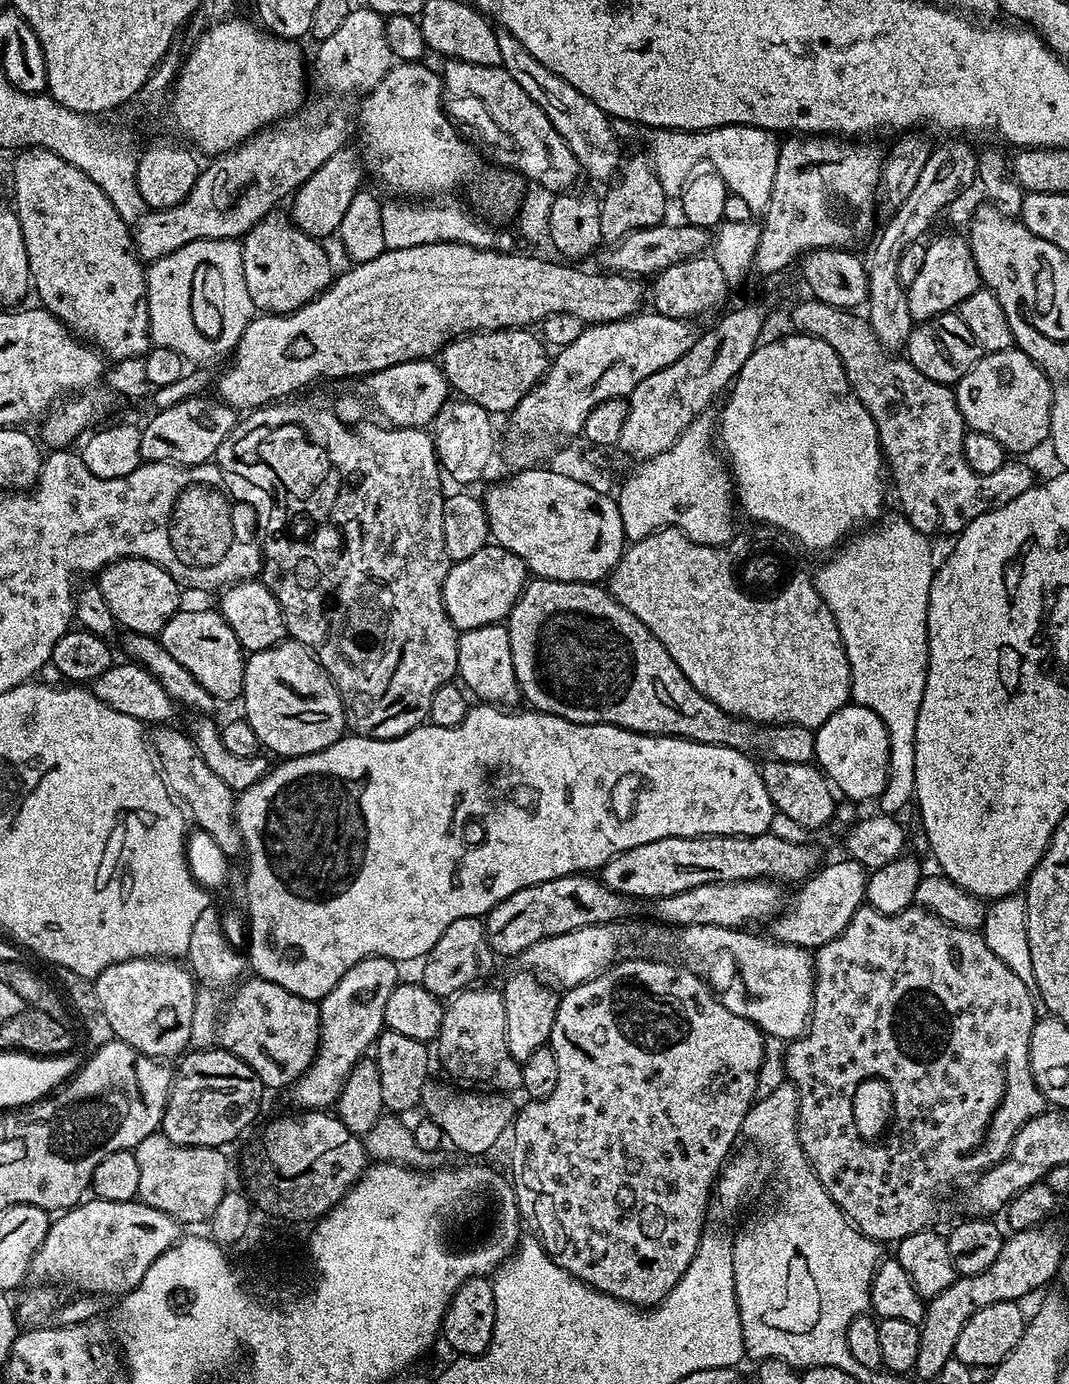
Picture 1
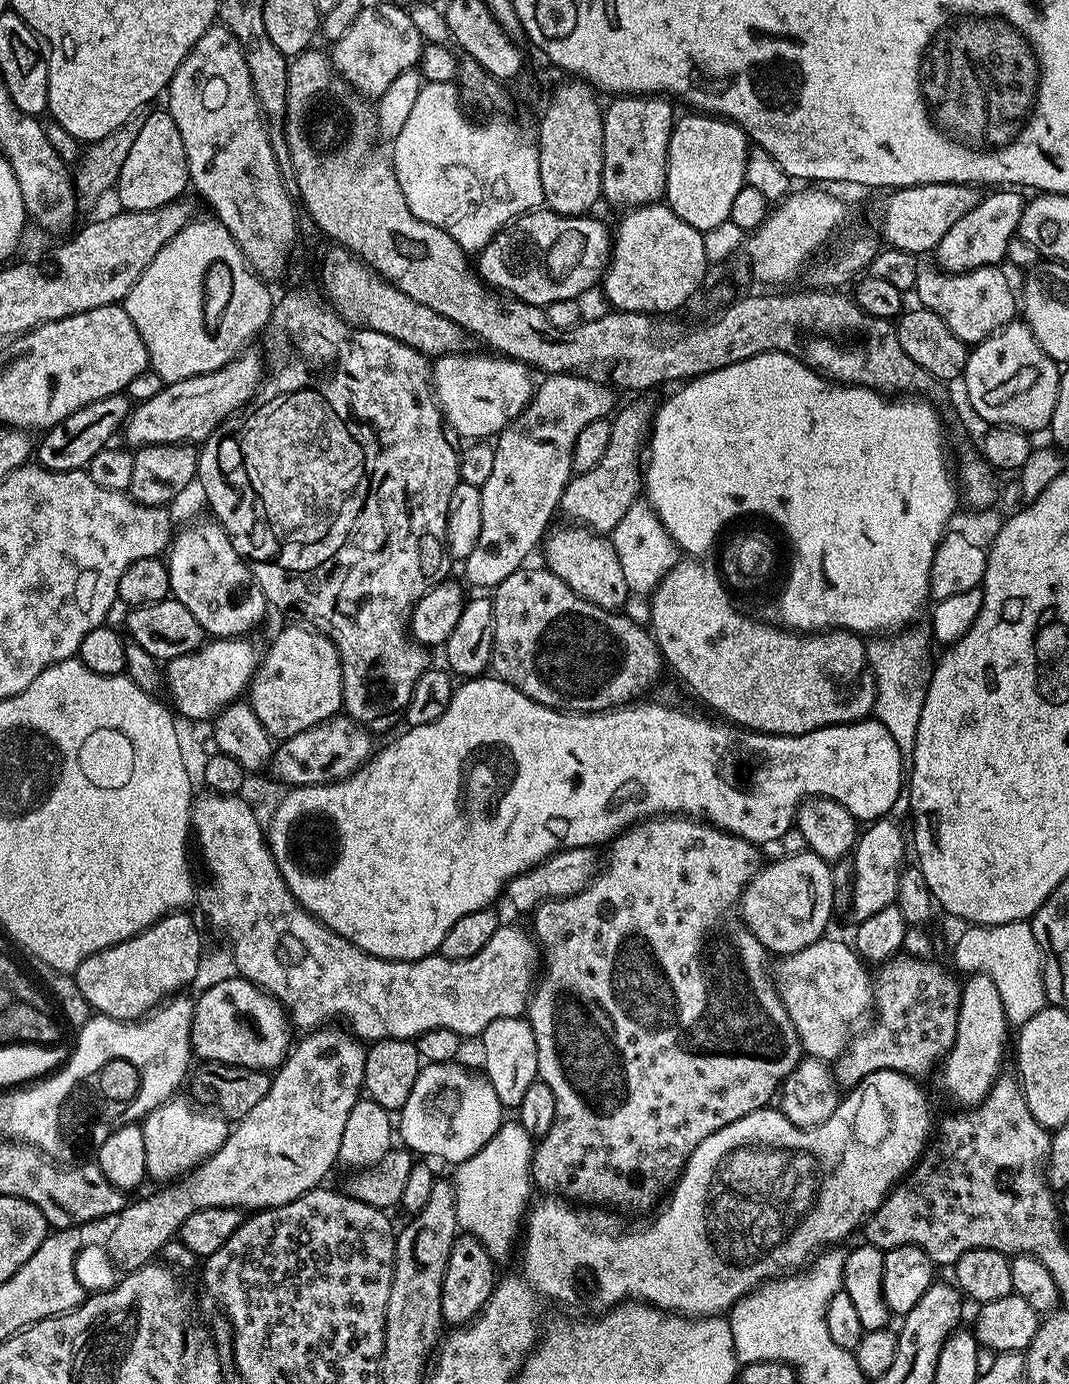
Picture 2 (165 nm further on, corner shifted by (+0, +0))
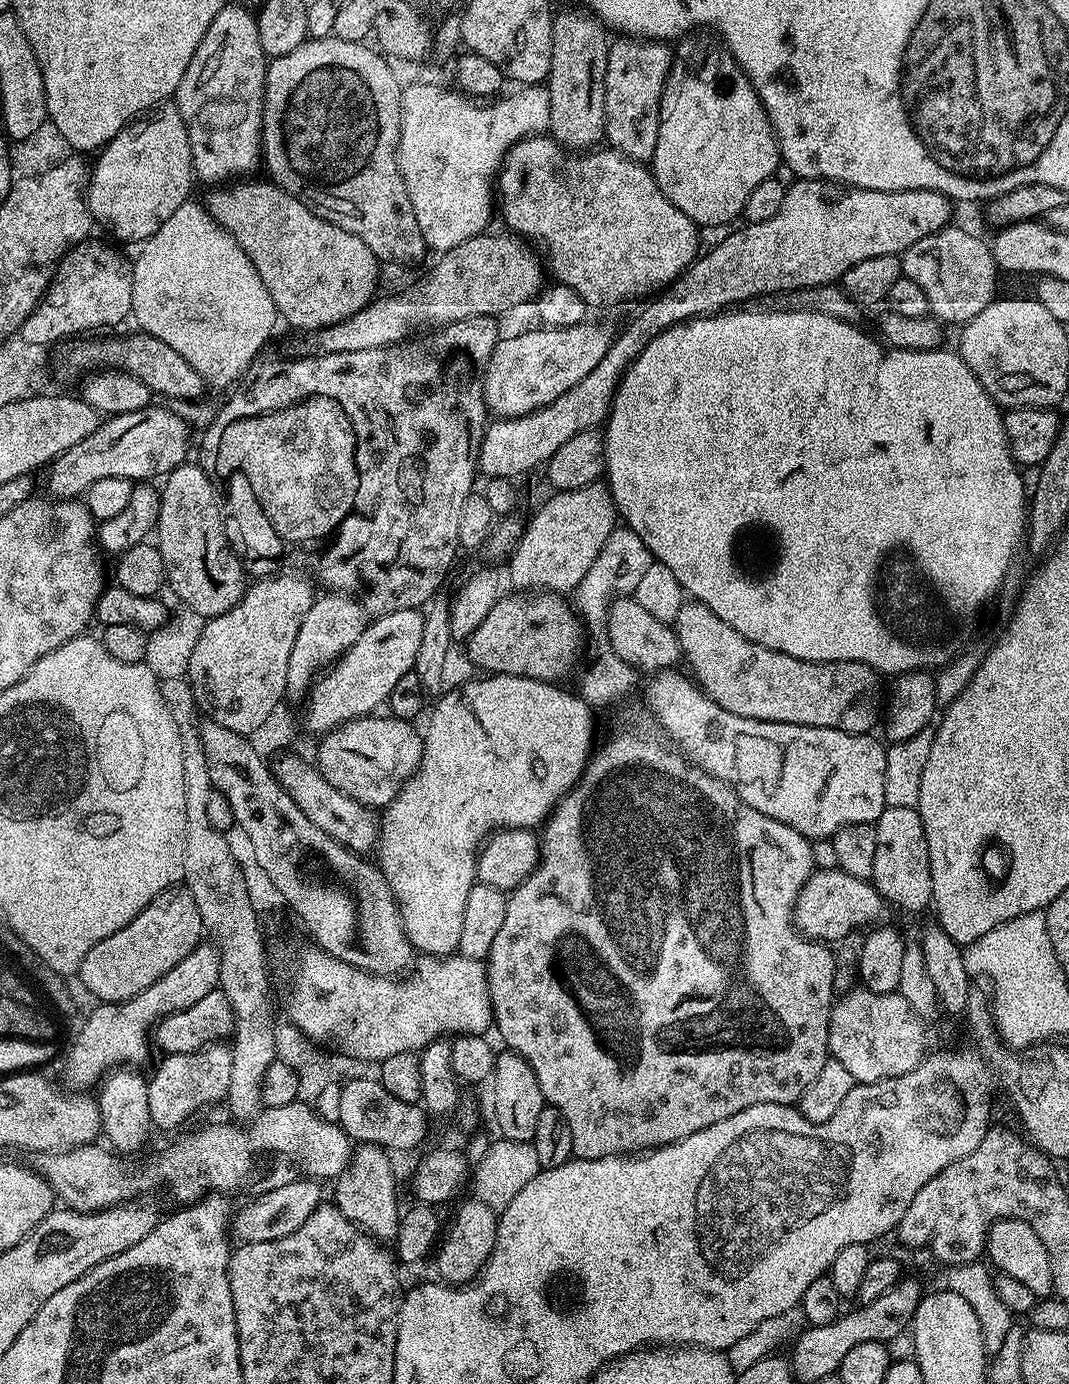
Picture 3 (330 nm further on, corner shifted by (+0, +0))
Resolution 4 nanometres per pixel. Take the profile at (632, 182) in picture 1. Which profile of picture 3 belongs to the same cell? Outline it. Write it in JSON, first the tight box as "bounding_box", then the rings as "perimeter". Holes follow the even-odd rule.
{"bounding_box":[604,35,674,162],"perimeter":[[[621,35],[619,38],[613,39],[608,45],[608,61],[606,62],[606,78],[604,79],[604,134],[609,144],[615,151],[620,152],[624,156],[628,156],[631,160],[638,160],[641,162],[651,161],[654,150],[658,146],[658,126],[660,125],[660,105],[664,103],[664,93],[666,85],[669,83],[670,75],[668,71],[671,70],[672,64],[674,68],[674,56],[668,53],[669,45],[664,42],[657,42],[655,40],[642,40],[634,36]]]}

